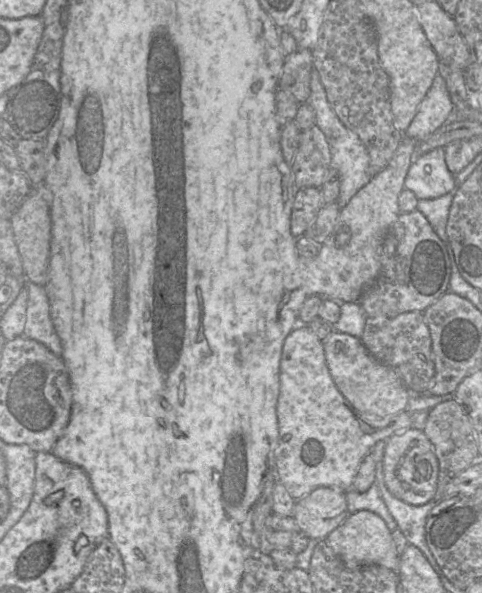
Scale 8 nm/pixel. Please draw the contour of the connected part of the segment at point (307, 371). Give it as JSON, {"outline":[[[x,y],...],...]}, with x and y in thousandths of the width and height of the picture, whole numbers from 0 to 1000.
{"outline":[[[637,548],[616,550],[593,567],[585,582],[581,607],[581,656],[575,675],[577,742],[568,761],[568,793],[575,801],[575,809],[591,820],[602,836],[612,843],[631,838],[647,826],[668,820],[722,828],[732,823],[732,813],[743,798],[749,777],[763,764],[770,764],[776,750],[788,742],[803,742],[815,732],[836,728],[855,720],[855,700],[863,696],[867,695],[834,693],[815,702],[790,703],[793,707],[753,707],[747,696],[699,654],[676,612],[668,573]]]}

